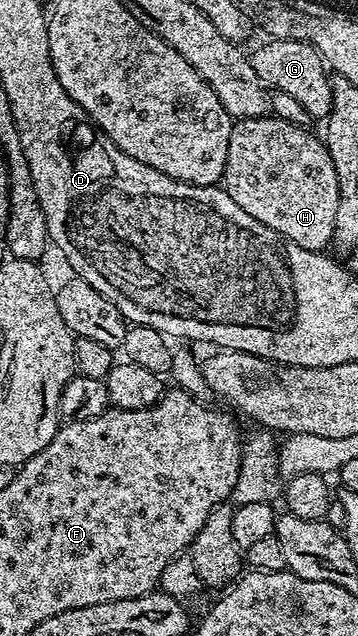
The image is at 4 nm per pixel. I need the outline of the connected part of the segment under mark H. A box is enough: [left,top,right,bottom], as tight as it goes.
[223,116,339,251]

